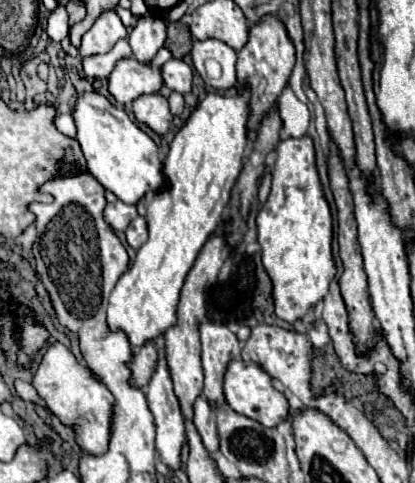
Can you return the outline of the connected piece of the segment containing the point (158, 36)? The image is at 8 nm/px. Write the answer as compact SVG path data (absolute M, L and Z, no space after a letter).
M145 14L137 20L129 34L129 44L139 62L151 62L159 48L165 44L165 24L161 18Z

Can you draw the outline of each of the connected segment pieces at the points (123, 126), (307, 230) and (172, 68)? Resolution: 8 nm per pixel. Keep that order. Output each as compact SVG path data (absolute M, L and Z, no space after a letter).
M83 92L73 102L71 114L77 126L77 142L87 160L87 170L119 200L137 204L145 192L157 192L165 186L155 142L129 120L125 110L113 106L99 92Z
M309 136L299 140L287 138L279 144L273 168L273 186L255 222L261 262L273 282L271 296L275 314L293 324L325 298L329 282L335 276L335 262L331 256L333 220L329 204L321 192L313 142Z
M171 58L169 62L163 64L161 68L163 72L163 80L165 80L165 86L179 92L179 94L189 94L191 88L193 88L193 72L191 68L183 62L183 60L177 60L177 58Z

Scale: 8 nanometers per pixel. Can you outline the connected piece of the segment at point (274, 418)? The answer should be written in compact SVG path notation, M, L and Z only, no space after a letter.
M243 360L229 362L229 366L225 368L225 376L223 376L223 394L225 394L225 400L231 410L235 410L247 418L253 418L253 420L261 422L263 426L269 426L269 428L277 426L277 424L285 422L289 416L287 398L279 390L273 388L267 372L261 370L261 366L257 366L255 362L243 362Z

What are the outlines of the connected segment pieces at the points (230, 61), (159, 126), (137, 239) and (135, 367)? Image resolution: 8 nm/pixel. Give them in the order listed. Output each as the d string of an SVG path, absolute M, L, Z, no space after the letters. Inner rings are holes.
M203 40L203 42L193 42L193 50L191 50L191 58L193 58L193 66L197 68L197 72L201 74L201 78L205 80L207 86L215 88L215 90L229 90L237 84L237 76L235 76L235 62L237 62L237 54L231 46L227 46L221 40ZM205 60L217 60L221 64L221 78L211 80L205 76Z
M145 94L133 102L133 114L137 122L149 126L155 134L165 136L171 128L173 114L169 112L169 104L161 94Z
M137 216L137 218L129 224L129 228L125 230L125 234L127 234L129 246L135 248L135 250L139 250L139 248L147 242L147 222L145 222L145 218L143 218L143 216Z
M145 342L145 346L141 346L141 350L135 350L135 356L133 356L133 362L131 362L131 372L133 372L131 384L139 386L139 388L147 386L147 382L153 374L155 362L157 362L155 342Z

